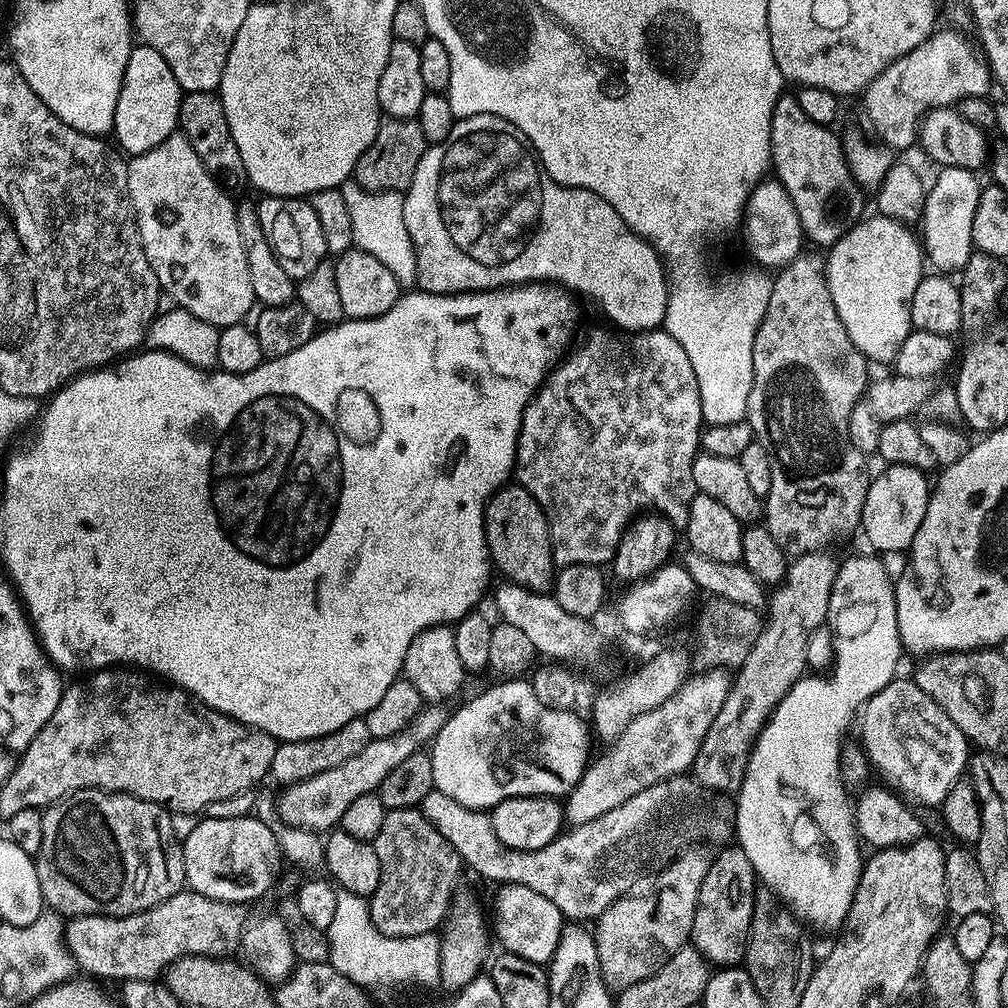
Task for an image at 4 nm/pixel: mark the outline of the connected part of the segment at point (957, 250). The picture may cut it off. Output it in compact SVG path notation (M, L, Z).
M971 168L939 169L936 176L936 185L929 187L924 202L923 227L928 227L932 235L932 248L940 252L948 248L948 264L955 270L962 270L972 256L974 245L972 243L972 223L974 214L978 210L978 198L982 187L981 181L976 181L977 173Z

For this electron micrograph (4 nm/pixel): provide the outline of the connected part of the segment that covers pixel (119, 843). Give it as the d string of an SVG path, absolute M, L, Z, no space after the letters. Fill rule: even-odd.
M83 788L72 792L63 800L49 804L42 812L42 850L35 857L38 870L38 886L42 886L45 905L51 911L60 913L65 918L81 916L126 916L132 912L145 911L158 903L166 902L172 895L178 894L185 887L184 849L182 842L174 834L171 815L168 809L149 800L131 796L129 792L107 792L105 788Z

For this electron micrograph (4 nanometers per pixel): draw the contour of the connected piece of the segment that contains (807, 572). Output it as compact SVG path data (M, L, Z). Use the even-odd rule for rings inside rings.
M828 554L800 556L791 561L786 583L775 589L776 597L771 597L772 617L769 620L767 617L766 623L761 627L750 654L746 654L746 662L735 669L728 696L702 741L701 748L732 748L734 752L751 753L756 739L767 727L776 707L809 667L809 633L814 628L814 622L827 621L828 603L837 567L837 561L832 561Z

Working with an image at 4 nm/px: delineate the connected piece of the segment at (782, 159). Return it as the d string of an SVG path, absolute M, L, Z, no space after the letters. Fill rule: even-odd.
M781 94L774 102L770 118L771 171L791 198L803 235L823 246L837 244L846 231L844 207L848 204L848 184L850 188L842 144L832 131L831 127L810 119L795 95Z

